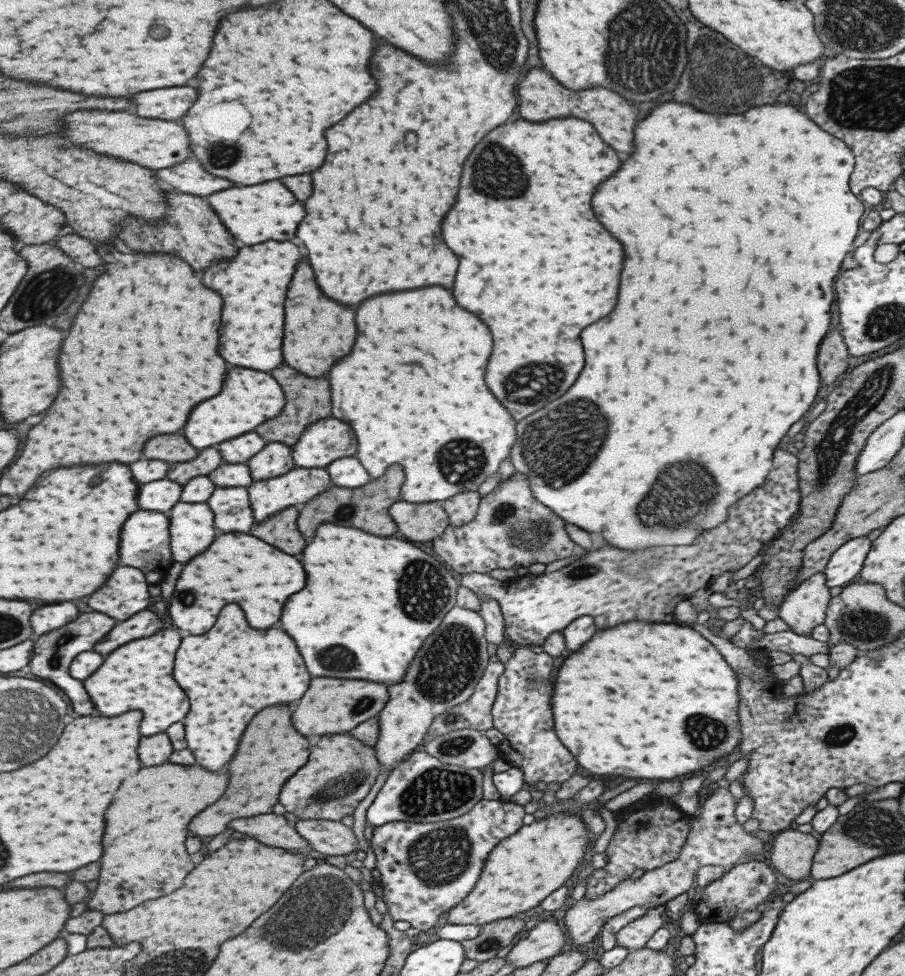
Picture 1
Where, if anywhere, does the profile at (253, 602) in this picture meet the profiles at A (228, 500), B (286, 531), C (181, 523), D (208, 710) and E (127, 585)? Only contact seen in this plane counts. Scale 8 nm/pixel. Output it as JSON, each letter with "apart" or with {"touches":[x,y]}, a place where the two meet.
{"A":{"touches":[233,531]},"B":{"touches":[269,544]},"C":{"touches":[201,551]},"D":{"touches":[243,616]},"E":"apart"}

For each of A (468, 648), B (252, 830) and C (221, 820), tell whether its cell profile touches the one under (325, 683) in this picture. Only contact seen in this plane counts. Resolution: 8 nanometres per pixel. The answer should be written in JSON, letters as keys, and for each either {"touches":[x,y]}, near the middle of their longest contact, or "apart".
{"A":{"touches":[385,702]},"B":"apart","C":{"touches":[293,727]}}

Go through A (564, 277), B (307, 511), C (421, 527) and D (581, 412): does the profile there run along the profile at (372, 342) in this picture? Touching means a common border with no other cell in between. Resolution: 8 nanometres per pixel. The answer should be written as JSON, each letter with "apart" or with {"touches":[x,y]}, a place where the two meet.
{"A":{"touches":[487,357]},"B":{"touches":[403,475]},"C":{"touches":[419,502]},"D":{"touches":[514,438]}}

